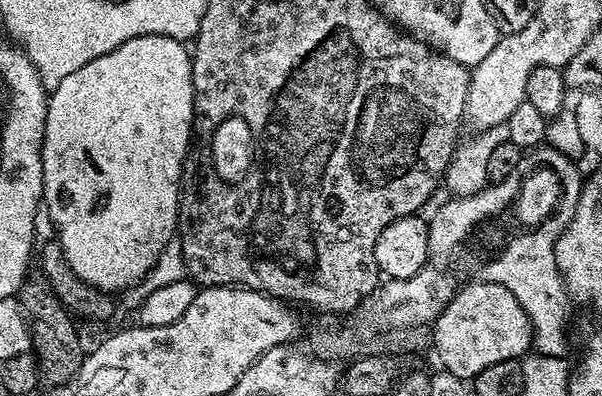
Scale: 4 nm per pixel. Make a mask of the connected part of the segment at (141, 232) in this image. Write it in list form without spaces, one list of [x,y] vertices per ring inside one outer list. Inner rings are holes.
[[[136,36],[136,40],[128,40],[128,44],[120,44],[120,48],[112,48],[108,56],[100,56],[89,64],[84,64],[84,68],[72,72],[72,76],[60,80],[57,88],[49,91],[42,141],[44,210],[45,213],[46,210],[50,213],[50,218],[54,221],[54,230],[58,233],[56,241],[62,246],[63,260],[70,266],[70,270],[76,277],[98,290],[107,292],[129,290],[157,266],[159,256],[175,241],[182,168],[186,165],[188,151],[192,146],[190,125],[194,122],[194,114],[196,118],[191,57],[191,51],[183,43],[172,40],[168,36]]]

